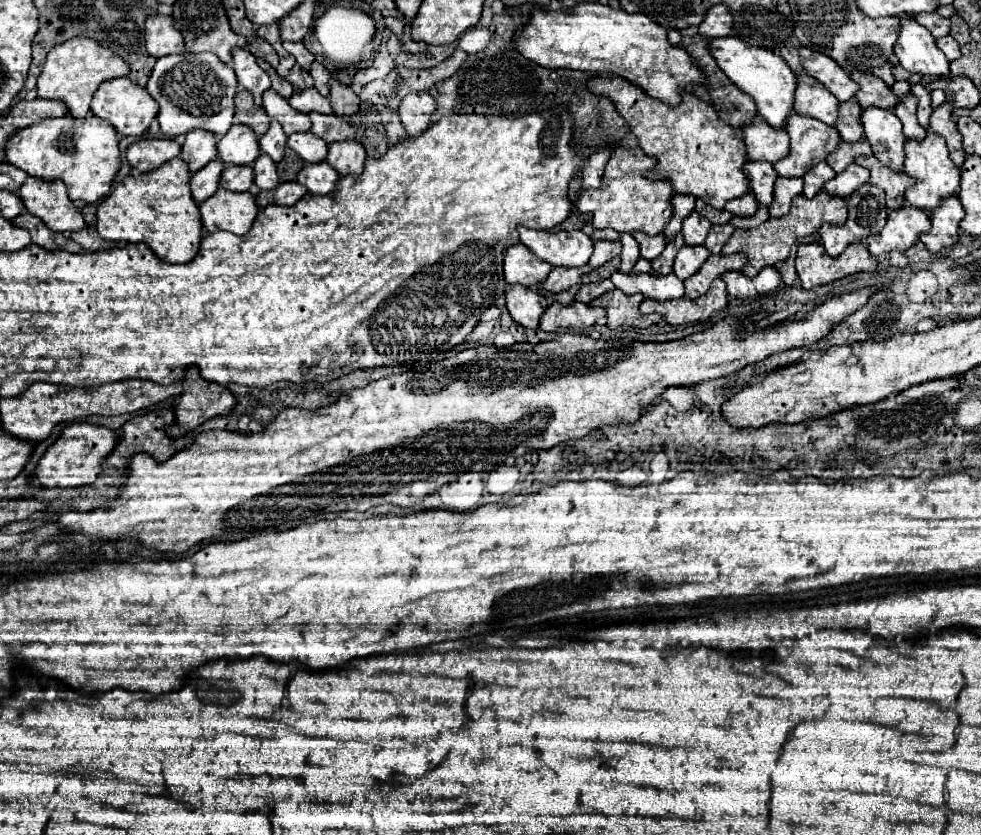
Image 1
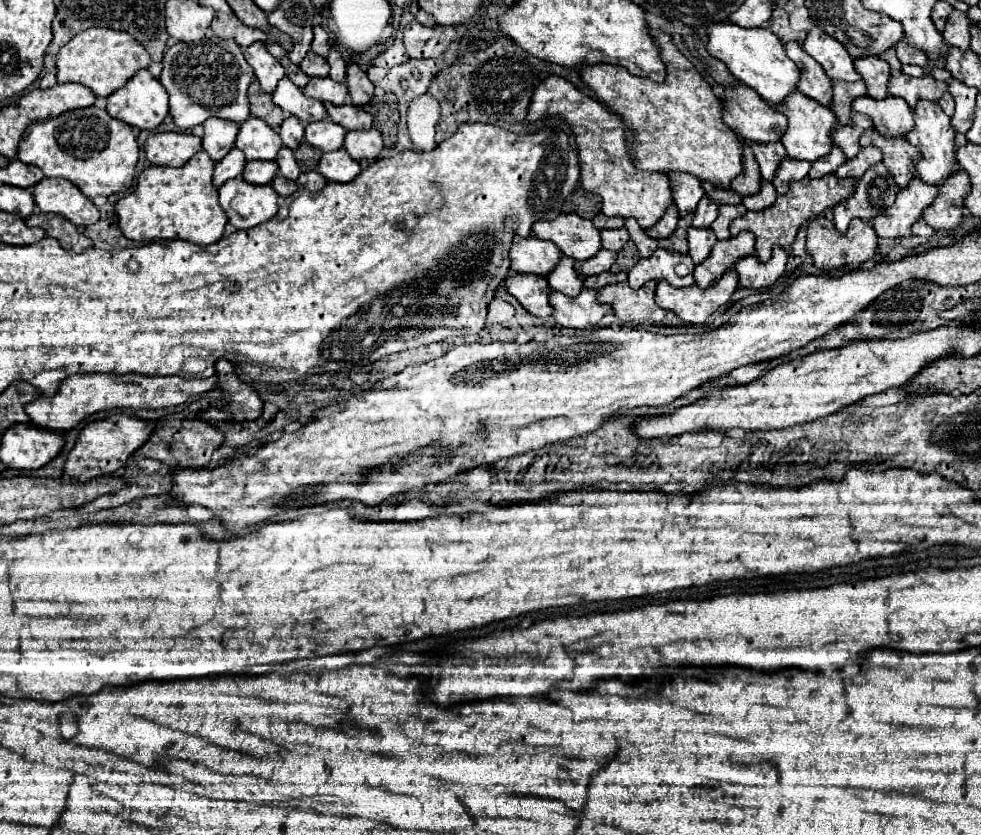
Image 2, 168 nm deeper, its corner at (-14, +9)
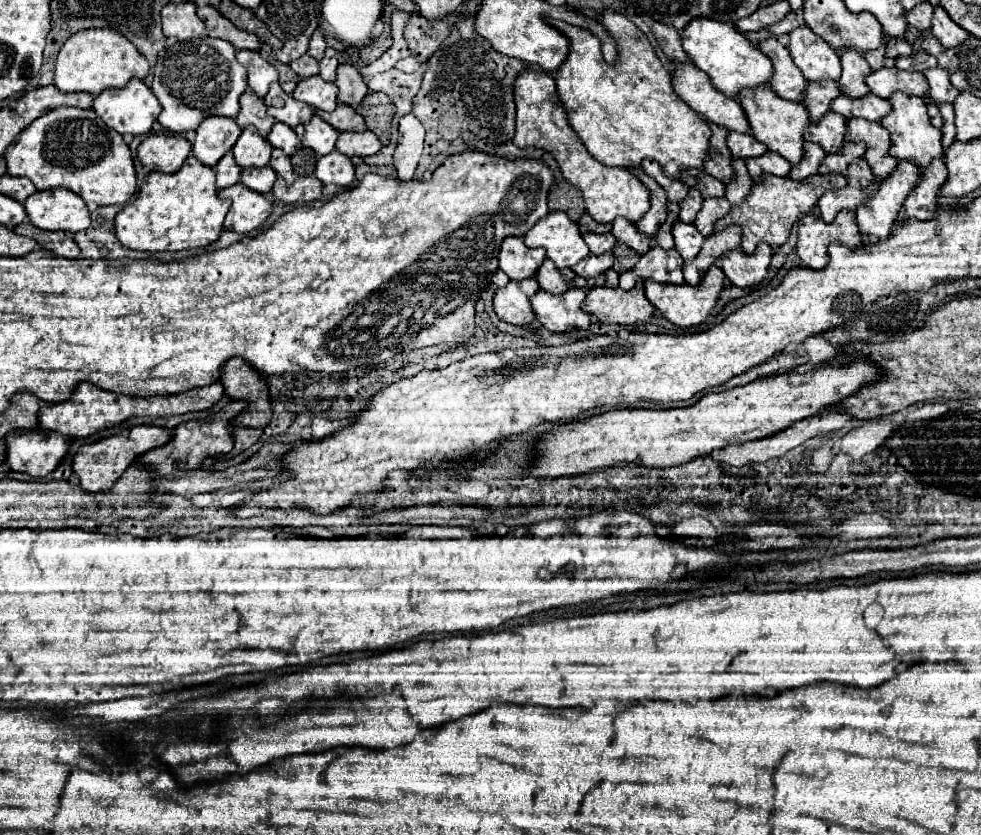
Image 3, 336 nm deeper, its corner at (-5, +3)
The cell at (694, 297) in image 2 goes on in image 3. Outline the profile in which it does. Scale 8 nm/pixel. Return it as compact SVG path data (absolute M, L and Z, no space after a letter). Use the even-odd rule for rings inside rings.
M710 266L708 274L704 276L704 280L698 284L698 286L688 286L688 284L682 284L682 286L668 286L668 284L658 284L654 280L646 280L644 284L644 290L646 290L646 296L648 300L652 302L652 306L656 306L672 324L680 326L680 328L692 328L692 326L698 326L716 306L722 290L724 290L724 272L720 266Z

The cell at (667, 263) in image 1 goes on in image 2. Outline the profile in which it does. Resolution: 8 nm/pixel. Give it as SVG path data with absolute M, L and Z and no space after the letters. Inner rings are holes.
M691 214L679 218L673 236L659 240L659 246L661 246L661 248L669 248L669 250L687 252L687 228L689 228L689 226L691 226Z

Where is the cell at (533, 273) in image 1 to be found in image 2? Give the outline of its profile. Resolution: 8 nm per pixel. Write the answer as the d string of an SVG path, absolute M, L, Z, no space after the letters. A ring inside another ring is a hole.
M535 236L515 238L509 252L511 270L521 274L537 274L537 276L547 276L559 262L559 256L561 250L555 244L539 240Z

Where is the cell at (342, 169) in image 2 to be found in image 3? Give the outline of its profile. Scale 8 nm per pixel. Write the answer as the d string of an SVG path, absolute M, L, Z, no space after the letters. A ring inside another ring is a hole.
M334 150L334 152L318 158L314 176L322 184L336 184L340 188L346 188L354 180L354 166L348 156Z

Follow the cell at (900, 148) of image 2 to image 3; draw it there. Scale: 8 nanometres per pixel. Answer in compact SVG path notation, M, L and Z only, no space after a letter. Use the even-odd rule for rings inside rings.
M864 118L848 120L848 132L846 132L844 140L866 144L868 150L866 150L864 158L870 164L874 176L880 180L890 176L890 172L898 166L898 160L894 160L894 156L890 156L890 144L892 144L890 132L876 122L868 122Z

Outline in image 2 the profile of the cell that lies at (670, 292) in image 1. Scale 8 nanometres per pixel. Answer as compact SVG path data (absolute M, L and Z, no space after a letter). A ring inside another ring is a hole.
M657 248L649 258L641 258L629 270L629 286L641 288L649 280L667 280L671 286L693 284L693 262L689 254Z

